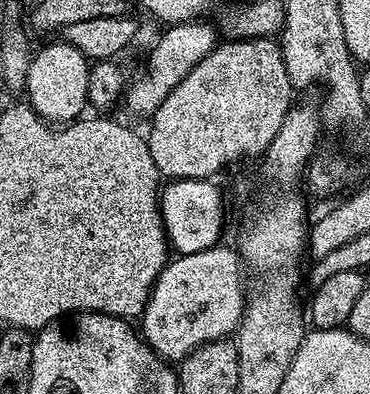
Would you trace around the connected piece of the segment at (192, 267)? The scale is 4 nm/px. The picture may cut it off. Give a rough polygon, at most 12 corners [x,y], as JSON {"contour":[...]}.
{"contour":[[234,246],[172,258],[141,334],[181,361],[238,332],[248,296]]}

